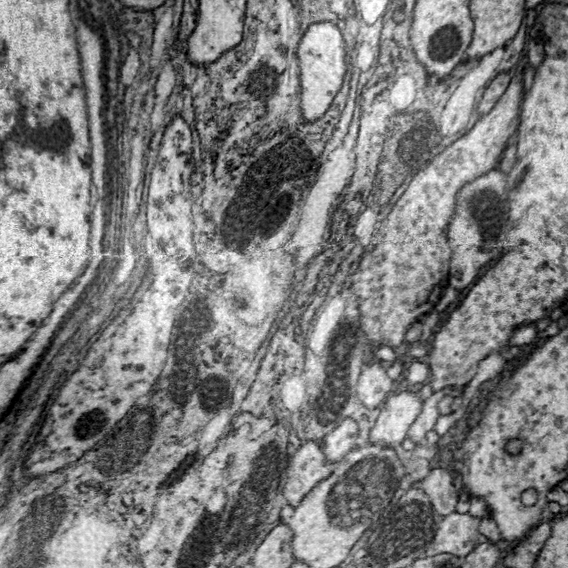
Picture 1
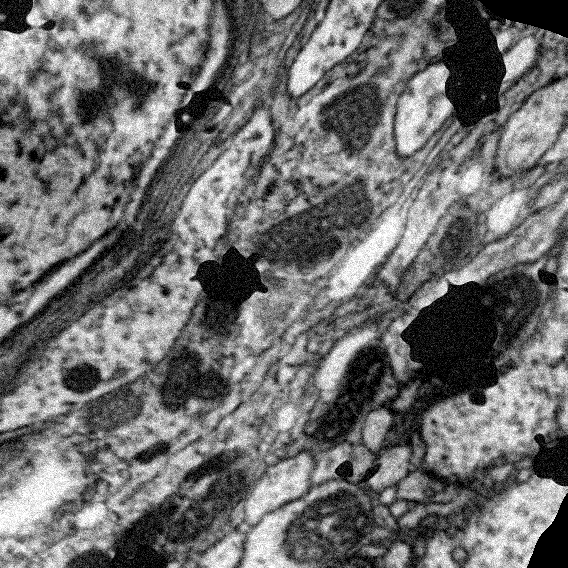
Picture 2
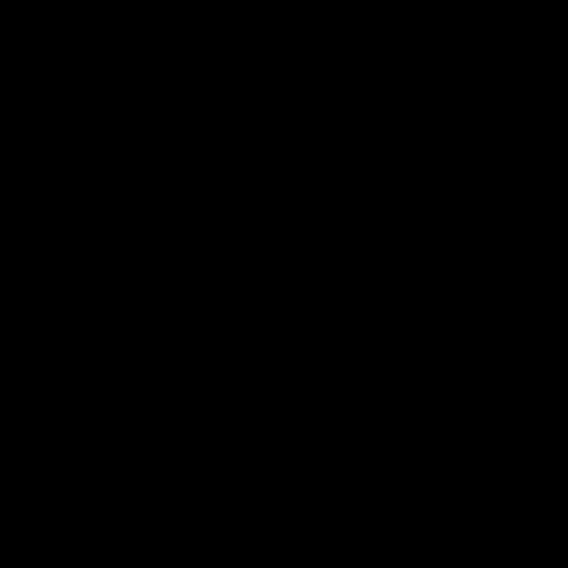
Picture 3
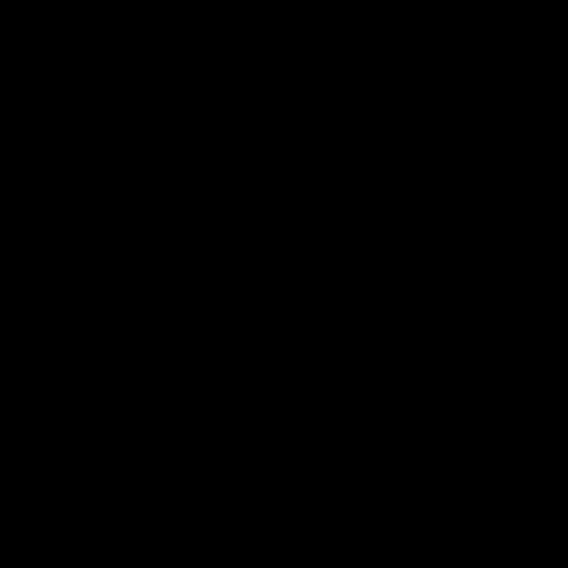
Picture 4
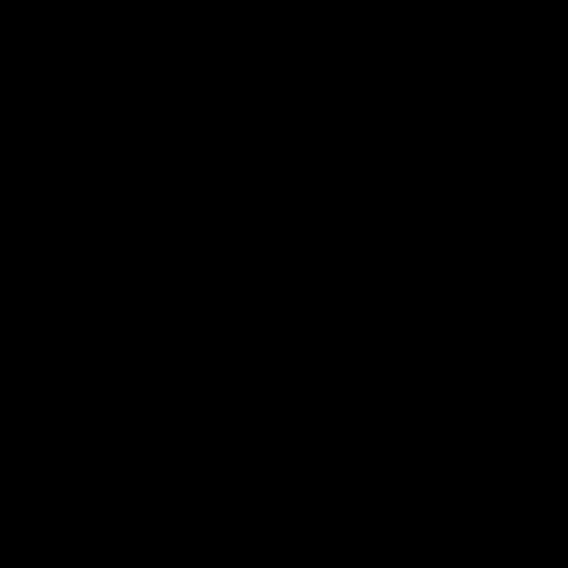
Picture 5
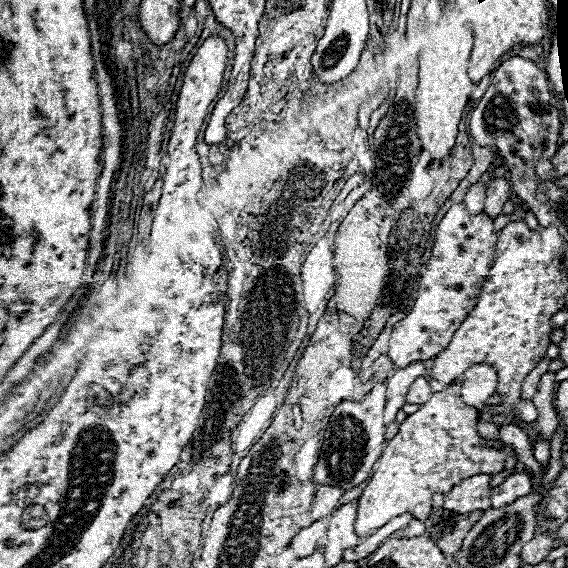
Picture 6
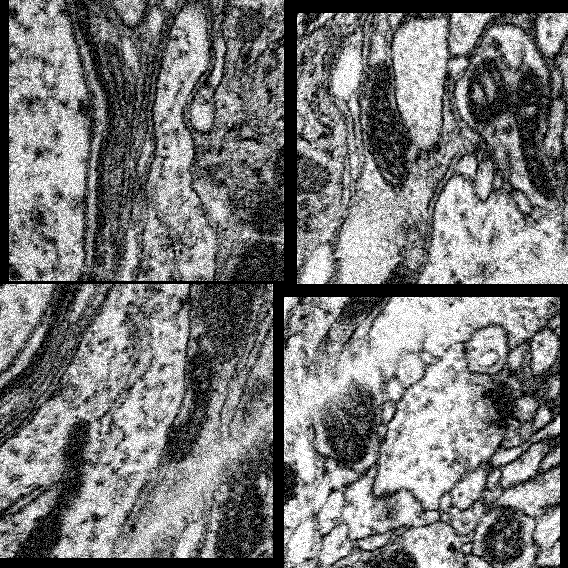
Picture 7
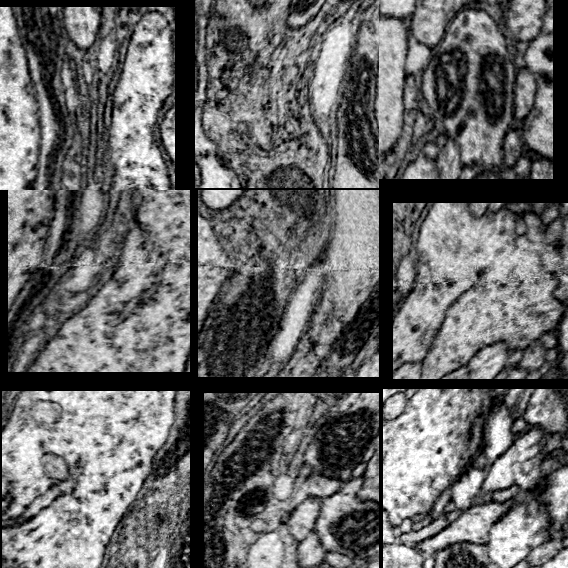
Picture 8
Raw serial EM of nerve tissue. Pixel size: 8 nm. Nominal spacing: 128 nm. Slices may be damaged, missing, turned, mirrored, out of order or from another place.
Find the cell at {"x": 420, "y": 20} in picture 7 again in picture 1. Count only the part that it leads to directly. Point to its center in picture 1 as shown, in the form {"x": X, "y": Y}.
{"x": 442, "y": 30}

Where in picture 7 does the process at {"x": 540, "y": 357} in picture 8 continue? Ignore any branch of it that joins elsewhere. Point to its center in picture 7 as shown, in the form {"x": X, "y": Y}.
{"x": 545, "y": 347}

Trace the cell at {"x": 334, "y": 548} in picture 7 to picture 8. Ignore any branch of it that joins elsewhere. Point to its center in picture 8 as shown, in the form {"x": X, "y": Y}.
{"x": 312, "y": 555}

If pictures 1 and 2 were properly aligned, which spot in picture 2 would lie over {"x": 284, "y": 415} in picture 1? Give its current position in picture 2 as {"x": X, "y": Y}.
{"x": 273, "y": 433}

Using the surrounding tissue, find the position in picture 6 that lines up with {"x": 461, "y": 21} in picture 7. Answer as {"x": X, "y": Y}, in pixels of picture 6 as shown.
{"x": 483, "y": 46}

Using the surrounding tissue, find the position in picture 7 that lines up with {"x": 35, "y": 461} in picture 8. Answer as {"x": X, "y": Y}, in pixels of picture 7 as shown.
{"x": 56, "y": 446}

